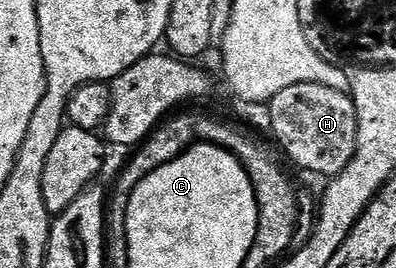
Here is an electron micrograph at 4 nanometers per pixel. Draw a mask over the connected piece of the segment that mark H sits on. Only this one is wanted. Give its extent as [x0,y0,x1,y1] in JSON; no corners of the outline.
[267,84,358,178]

